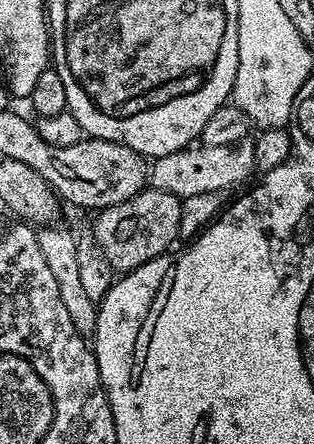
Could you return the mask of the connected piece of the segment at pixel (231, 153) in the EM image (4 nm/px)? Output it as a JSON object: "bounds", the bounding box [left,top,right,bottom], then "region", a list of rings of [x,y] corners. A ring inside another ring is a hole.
{"bounds":[148,136,254,200],"region":[[[247,136],[236,144],[220,148],[194,144],[168,156],[155,158],[148,170],[148,182],[153,189],[175,194],[177,198],[185,200],[201,194],[227,192],[226,190],[240,185],[241,182],[249,183],[250,174],[254,173],[254,138]]]}

